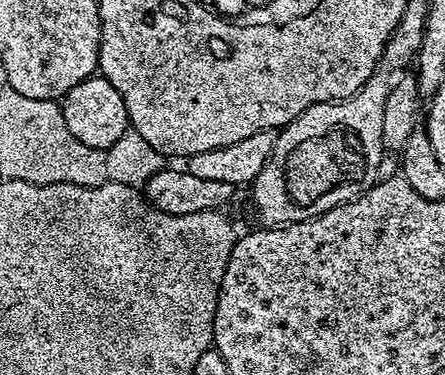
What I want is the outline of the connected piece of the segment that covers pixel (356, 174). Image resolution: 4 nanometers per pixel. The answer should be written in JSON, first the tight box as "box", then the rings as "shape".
{"box":[249,71,392,227],"shape":[[[376,71],[375,74],[359,88],[359,92],[348,97],[345,101],[326,101],[320,105],[314,105],[305,110],[301,115],[297,115],[297,119],[293,119],[288,125],[275,133],[275,142],[273,149],[269,155],[269,159],[261,171],[255,176],[254,181],[249,186],[251,192],[251,201],[255,204],[255,209],[259,212],[258,224],[263,227],[278,227],[281,225],[292,225],[298,221],[307,221],[310,217],[320,217],[325,211],[329,211],[333,207],[343,205],[347,201],[354,201],[356,197],[360,197],[366,189],[370,189],[379,177],[379,165],[385,156],[383,148],[383,140],[381,139],[381,115],[385,112],[385,99],[388,98],[388,91],[391,89],[392,78],[386,77],[383,71]]]}

